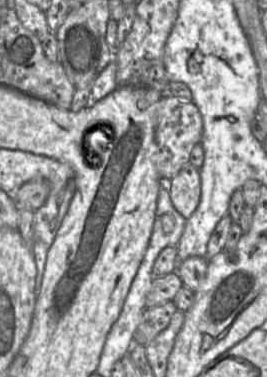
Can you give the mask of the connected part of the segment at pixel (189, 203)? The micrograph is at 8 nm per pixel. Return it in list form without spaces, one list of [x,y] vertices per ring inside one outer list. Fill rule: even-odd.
[[[187,163],[167,182],[167,187],[174,208],[185,219],[190,218],[200,202],[199,169]]]

